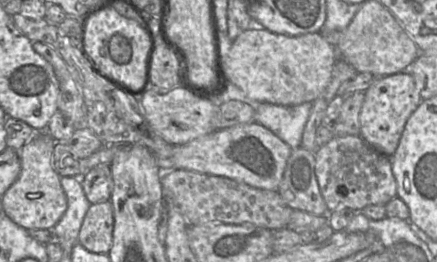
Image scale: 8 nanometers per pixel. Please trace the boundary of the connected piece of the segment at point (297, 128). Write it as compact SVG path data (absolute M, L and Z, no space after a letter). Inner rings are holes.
M313 102L296 106L256 103L254 122L269 129L291 149L300 147Z

